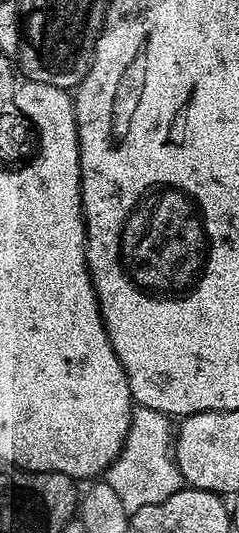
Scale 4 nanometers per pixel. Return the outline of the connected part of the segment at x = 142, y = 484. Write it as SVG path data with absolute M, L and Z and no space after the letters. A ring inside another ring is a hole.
M135 405L130 416L130 427L120 456L105 472L104 481L115 489L129 514L135 514L148 504L160 504L183 489L182 473L174 459L175 427L171 419L156 412L156 408Z

